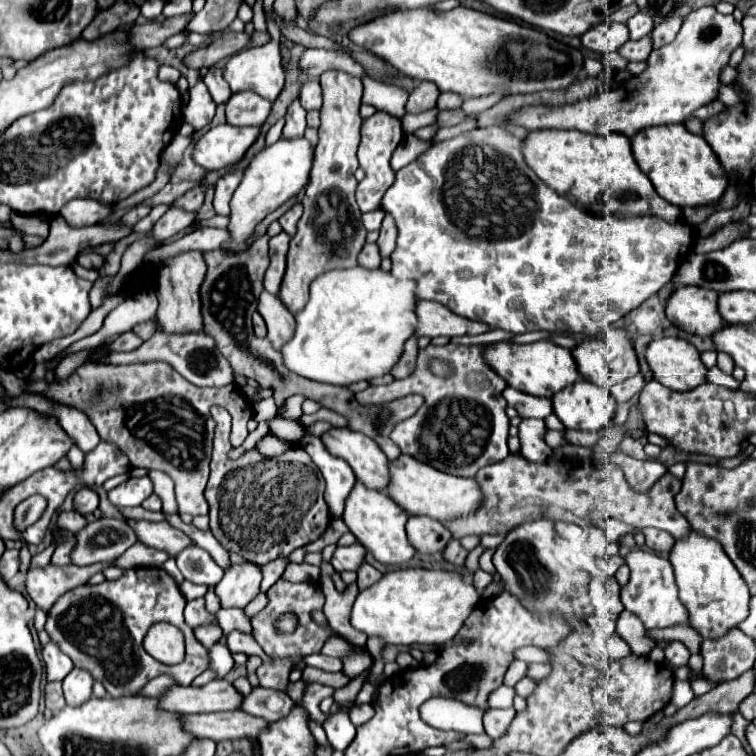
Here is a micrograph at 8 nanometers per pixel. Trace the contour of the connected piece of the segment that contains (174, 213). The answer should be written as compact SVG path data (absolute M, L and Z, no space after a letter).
M169 209L151 229L149 237L153 237L157 243L165 243L169 237L177 235L179 231L187 229L195 221L197 213L185 213L181 209Z

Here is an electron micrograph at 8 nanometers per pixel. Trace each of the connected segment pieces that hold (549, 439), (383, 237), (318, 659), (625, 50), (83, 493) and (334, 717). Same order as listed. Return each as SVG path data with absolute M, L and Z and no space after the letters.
M547 431L545 443L547 443L551 449L557 449L557 447L561 447L561 445L567 445L565 431Z
M385 213L383 225L381 225L381 235L379 235L379 241L377 241L383 257L391 255L391 251L395 249L395 241L397 241L397 225L395 225L393 217L389 213Z
M321 653L305 657L305 663L309 663L311 667L317 667L317 669L323 669L323 671L341 671L341 661L339 659L325 657Z
M643 37L637 41L627 41L619 53L627 59L627 61L647 61L649 53L653 51L653 41L651 37Z
M85 487L75 493L75 511L79 511L81 515L91 515L97 507L99 507L99 497L93 489Z
M337 711L337 713L331 713L325 723L323 723L323 729L327 733L327 739L329 743L337 749L337 751L345 751L347 745L353 741L355 737L355 725L349 721L349 713L343 713L343 711Z

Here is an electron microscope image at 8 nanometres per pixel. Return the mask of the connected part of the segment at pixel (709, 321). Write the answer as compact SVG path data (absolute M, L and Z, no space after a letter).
M689 285L667 297L665 315L675 327L701 337L711 337L725 323L717 313L717 293Z

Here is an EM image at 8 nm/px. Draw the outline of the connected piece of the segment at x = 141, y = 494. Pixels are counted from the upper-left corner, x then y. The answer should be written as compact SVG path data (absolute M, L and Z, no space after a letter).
M133 477L109 491L109 501L115 507L137 507L153 493L149 477Z

